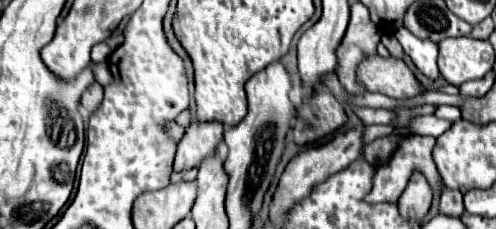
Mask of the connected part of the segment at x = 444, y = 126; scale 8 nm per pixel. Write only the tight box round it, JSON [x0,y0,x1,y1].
[407,115,452,138]

